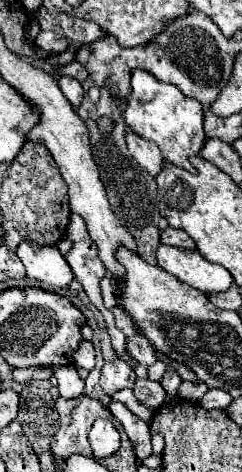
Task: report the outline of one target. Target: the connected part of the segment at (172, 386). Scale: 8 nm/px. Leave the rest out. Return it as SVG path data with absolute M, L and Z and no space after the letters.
M167 367L165 375L163 375L163 379L159 383L165 389L165 393L177 395L179 393L179 385L183 383L183 379L179 379L179 375L175 375L175 371L171 371L171 367Z

